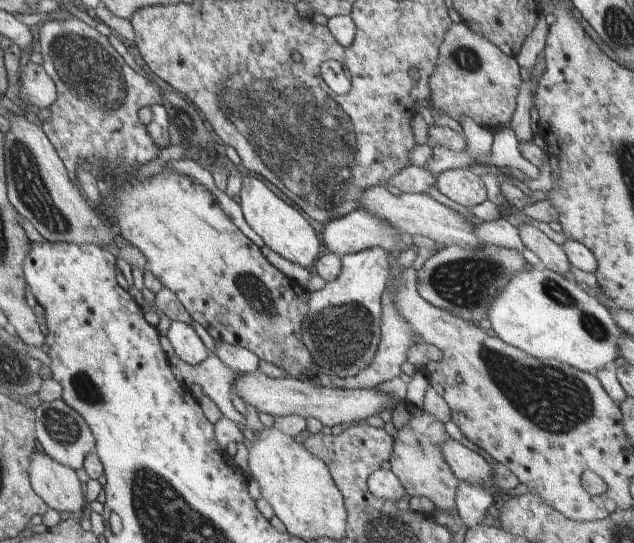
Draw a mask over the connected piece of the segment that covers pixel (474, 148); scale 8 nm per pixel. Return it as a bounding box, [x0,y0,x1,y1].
[458,116,494,165]

